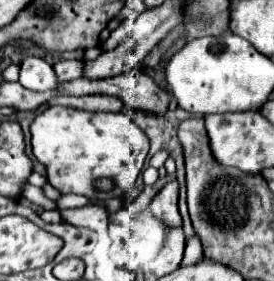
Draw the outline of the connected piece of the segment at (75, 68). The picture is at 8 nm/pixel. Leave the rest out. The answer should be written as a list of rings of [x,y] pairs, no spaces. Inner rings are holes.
[[[57,61],[53,65],[61,81],[73,81],[77,77],[83,77],[83,67],[85,67],[83,61]]]

